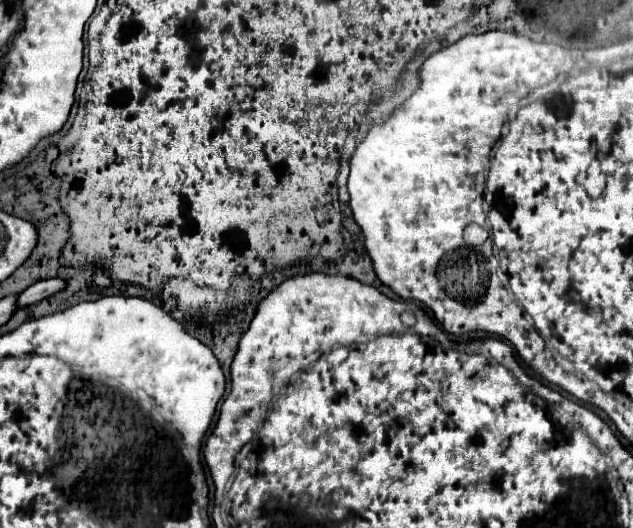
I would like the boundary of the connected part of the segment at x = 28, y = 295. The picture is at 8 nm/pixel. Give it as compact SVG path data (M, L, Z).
M45 279L45 281L37 281L31 287L27 287L23 293L19 293L17 299L17 309L23 309L27 305L33 305L45 297L55 295L57 291L61 291L65 287L65 283L61 279Z

